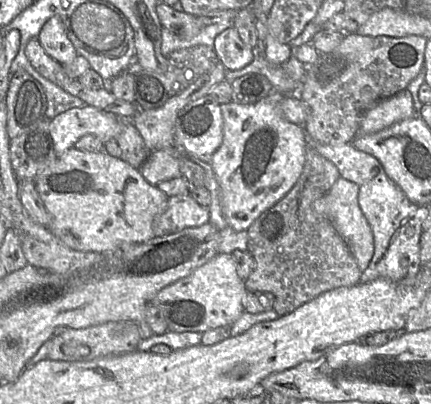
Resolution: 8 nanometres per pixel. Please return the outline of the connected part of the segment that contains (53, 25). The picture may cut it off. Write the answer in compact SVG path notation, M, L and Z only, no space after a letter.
M59 16L46 21L37 39L45 53L62 66L72 63L78 56Z

